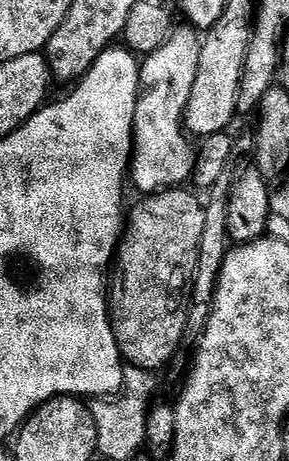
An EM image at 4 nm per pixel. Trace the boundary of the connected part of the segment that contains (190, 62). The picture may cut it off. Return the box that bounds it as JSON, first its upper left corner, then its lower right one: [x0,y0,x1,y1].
[131,23,202,195]

